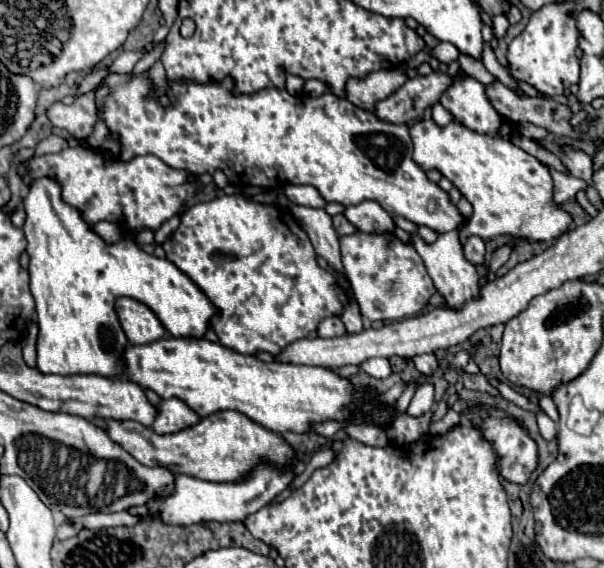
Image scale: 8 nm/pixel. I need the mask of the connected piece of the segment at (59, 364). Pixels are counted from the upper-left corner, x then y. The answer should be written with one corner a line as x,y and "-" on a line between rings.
41,176
29,184
27,196
23,198
25,208
25,224
23,232
27,238
27,254
29,254
29,276
31,276
31,294
35,298
35,312
39,324
37,338
37,368
45,374
97,374
105,378
113,378
123,374
123,350
125,350
125,334
121,330
115,300
126,296
143,302
161,320
165,328
173,336
181,334
197,334
201,338
209,326
209,318
213,316
213,304
199,286
181,272
173,262
157,258
153,254
143,252
133,240
121,240
115,244
107,244
91,224
81,218
81,212
71,204
63,202
61,186
55,178

